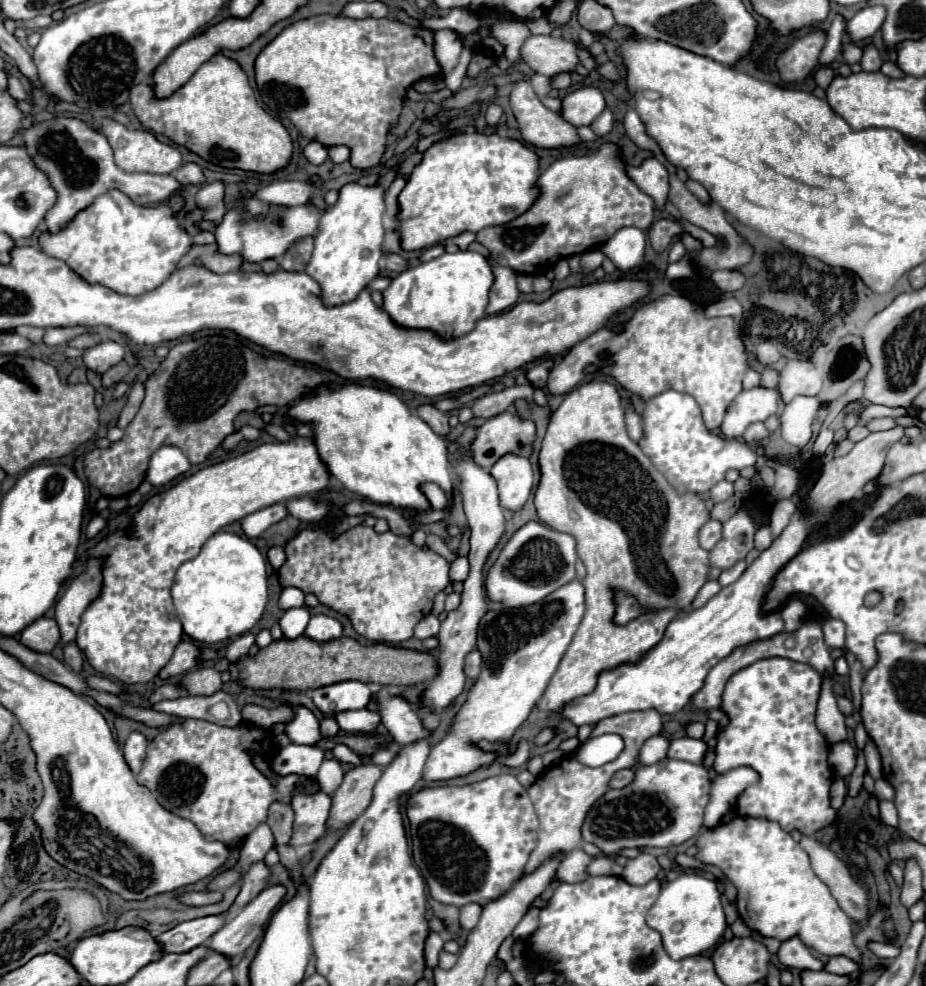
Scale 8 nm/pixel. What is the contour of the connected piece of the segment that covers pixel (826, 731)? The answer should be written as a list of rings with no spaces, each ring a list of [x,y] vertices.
[[[824,676],[824,682],[822,682],[822,694],[816,710],[816,726],[830,744],[838,744],[848,738],[844,714],[836,706],[836,694],[832,690],[830,676]]]

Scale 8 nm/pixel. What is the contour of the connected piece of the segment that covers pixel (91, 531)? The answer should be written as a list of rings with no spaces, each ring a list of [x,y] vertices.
[[[96,514],[91,521],[89,522],[86,528],[86,536],[87,538],[94,538],[96,537],[106,526],[106,521],[103,517],[99,514]]]

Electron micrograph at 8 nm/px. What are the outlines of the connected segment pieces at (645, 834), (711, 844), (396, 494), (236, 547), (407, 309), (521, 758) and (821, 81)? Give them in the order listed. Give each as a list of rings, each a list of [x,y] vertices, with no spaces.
[[[664,758],[652,766],[638,766],[634,770],[634,780],[626,788],[608,790],[600,800],[594,802],[582,826],[582,838],[586,842],[596,844],[604,854],[616,854],[620,848],[678,846],[694,838],[702,828],[702,814],[704,806],[708,804],[708,790],[710,790],[710,776],[704,766],[672,758]]]
[[[736,816],[726,824],[722,822],[716,828],[704,830],[696,846],[696,860],[720,868],[736,886],[738,914],[750,930],[778,938],[780,942],[798,936],[820,954],[862,960],[862,952],[854,946],[850,918],[840,910],[828,886],[812,872],[808,854],[776,822]]]
[[[336,386],[336,390],[324,390],[324,394],[316,394],[316,398],[304,398],[304,402],[294,404],[288,416],[314,424],[312,432],[322,462],[350,492],[376,504],[428,512],[432,506],[420,486],[434,482],[446,492],[446,510],[450,510],[454,502],[454,482],[448,462],[448,444],[434,434],[422,418],[414,416],[396,394],[370,386]]]
[[[218,532],[206,540],[200,554],[178,568],[172,598],[184,632],[202,644],[214,644],[248,632],[262,616],[268,600],[266,560],[258,548],[230,532]]]
[[[470,250],[444,252],[430,262],[398,274],[384,290],[382,308],[394,322],[400,322],[400,326],[436,330],[442,338],[458,338],[460,334],[468,334],[484,316],[492,284],[492,266],[482,254]]]
[[[520,742],[516,750],[512,750],[510,754],[506,754],[506,756],[502,756],[498,760],[504,762],[506,766],[510,766],[510,768],[518,768],[518,766],[526,764],[528,758],[530,758],[530,744],[528,742]]]
[[[819,66],[812,77],[818,87],[826,89],[832,82],[834,76],[835,73],[830,66],[825,66],[825,68]]]

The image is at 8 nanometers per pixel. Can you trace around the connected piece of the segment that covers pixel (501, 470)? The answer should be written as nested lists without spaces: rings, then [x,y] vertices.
[[[506,454],[492,466],[490,474],[498,482],[502,508],[512,512],[522,510],[534,486],[534,474],[530,462],[526,458],[520,458],[518,454]]]

